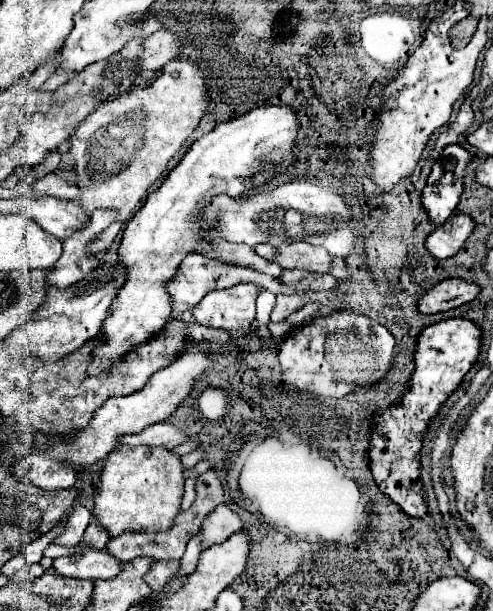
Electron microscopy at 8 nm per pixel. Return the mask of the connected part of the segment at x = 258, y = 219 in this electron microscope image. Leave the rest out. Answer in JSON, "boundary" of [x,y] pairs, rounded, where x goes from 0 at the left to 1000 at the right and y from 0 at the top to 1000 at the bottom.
{"boundary":[[[609,296],[580,300],[552,313],[515,316],[487,329],[467,326],[462,319],[438,319],[410,345],[402,362],[410,362],[418,375],[438,375],[450,381],[454,394],[495,398],[507,404],[519,404],[523,398],[568,404],[572,398],[584,401],[600,394],[625,394],[629,401],[657,404],[682,421],[702,421],[722,401],[722,385],[710,368],[714,345],[698,322],[673,306],[645,306]]]}

